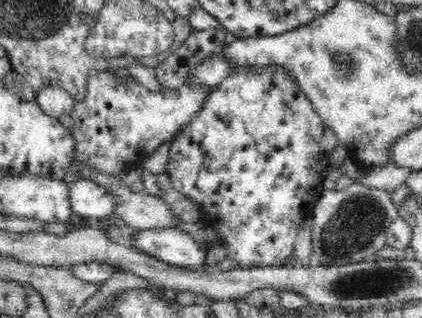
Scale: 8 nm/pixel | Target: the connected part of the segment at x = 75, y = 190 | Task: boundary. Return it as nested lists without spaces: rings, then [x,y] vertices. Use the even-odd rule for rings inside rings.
[[[84,179],[71,185],[73,211],[81,218],[107,222],[118,216],[119,201],[109,187]]]

